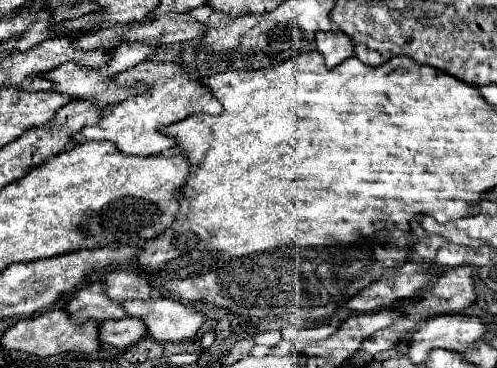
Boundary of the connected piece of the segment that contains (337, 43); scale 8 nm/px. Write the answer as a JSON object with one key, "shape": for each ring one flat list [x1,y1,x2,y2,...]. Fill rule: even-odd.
{"shape":[[332,28,328,32,316,34,316,52,324,56,328,68,334,68,342,64,346,58,354,56,354,46,352,40,342,30]]}

